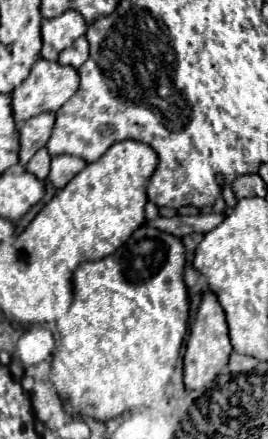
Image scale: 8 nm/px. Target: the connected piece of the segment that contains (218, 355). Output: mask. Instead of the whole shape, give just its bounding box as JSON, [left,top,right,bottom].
[184,292,232,390]

